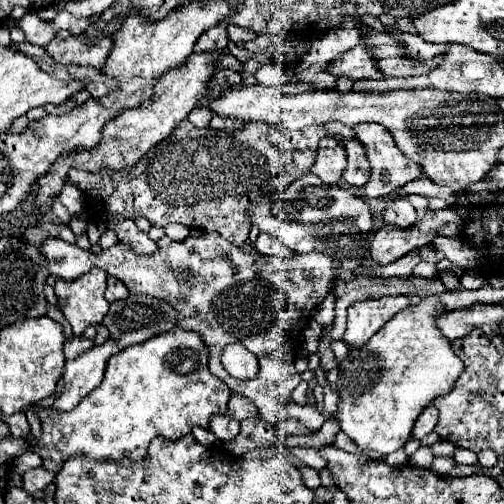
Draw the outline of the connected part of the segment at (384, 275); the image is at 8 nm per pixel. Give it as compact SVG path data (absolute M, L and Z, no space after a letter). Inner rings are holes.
M411 251L407 255L399 258L389 265L383 267L367 267L365 275L369 277L381 277L381 279L389 279L392 277L406 278L411 276L413 269L421 262L417 251Z

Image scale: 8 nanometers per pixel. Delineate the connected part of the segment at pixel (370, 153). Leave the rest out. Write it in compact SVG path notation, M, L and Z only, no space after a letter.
M367 123L367 125L357 125L355 127L355 137L365 145L367 149L367 159L371 163L371 179L369 183L363 187L365 197L373 199L373 197L383 197L387 193L391 193L395 187L401 187L417 177L421 177L423 167L417 165L415 161L411 161L405 153L401 153L401 149L395 145L395 141L391 139L391 133L379 125L379 123Z

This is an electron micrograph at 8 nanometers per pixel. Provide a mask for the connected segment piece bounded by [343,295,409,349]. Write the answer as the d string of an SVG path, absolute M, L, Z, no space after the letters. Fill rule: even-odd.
M381 297L381 299L369 299L359 301L347 309L347 331L343 335L343 341L357 349L365 345L395 313L409 307L409 297Z

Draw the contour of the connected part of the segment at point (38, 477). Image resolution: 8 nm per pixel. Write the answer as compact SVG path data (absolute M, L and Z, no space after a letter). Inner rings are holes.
M35 467L35 469L29 469L27 473L23 473L23 489L31 497L35 497L37 491L43 491L53 481L55 481L55 473L47 471L45 467Z

